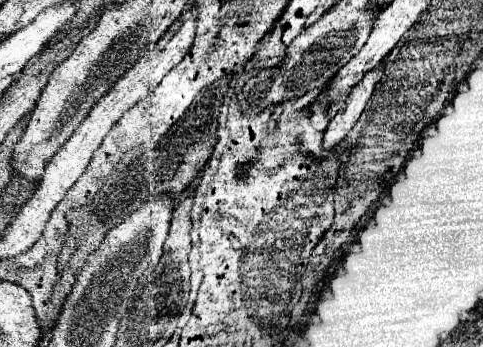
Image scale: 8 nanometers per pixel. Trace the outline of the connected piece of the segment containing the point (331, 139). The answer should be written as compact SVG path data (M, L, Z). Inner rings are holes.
M377 65L375 69L365 73L365 77L357 83L357 87L353 87L353 91L347 95L345 103L341 103L341 109L331 119L331 123L329 123L329 127L325 131L325 139L323 139L325 149L333 149L339 141L343 141L343 137L355 125L355 121L359 119L359 115L365 109L367 101L371 99L371 93L373 93L375 85L381 79L381 69L383 67Z

